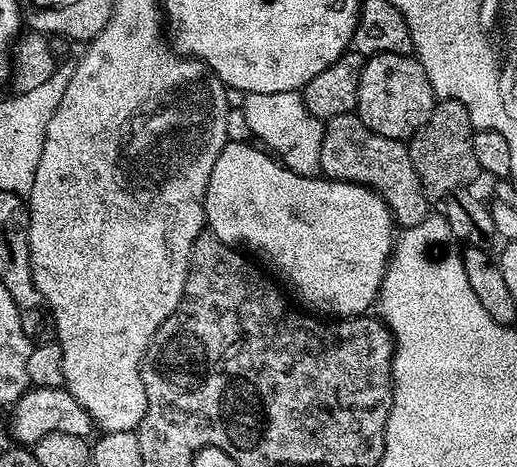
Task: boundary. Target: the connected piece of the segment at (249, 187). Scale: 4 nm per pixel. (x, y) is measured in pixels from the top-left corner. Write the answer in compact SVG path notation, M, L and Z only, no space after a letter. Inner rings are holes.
M226 143L219 158L215 158L204 199L208 231L230 248L252 254L262 265L270 264L297 291L306 309L325 318L366 315L377 303L393 255L395 221L387 202L362 184L331 180L320 174L295 174L268 151L251 145Z

